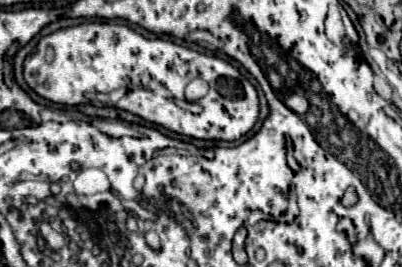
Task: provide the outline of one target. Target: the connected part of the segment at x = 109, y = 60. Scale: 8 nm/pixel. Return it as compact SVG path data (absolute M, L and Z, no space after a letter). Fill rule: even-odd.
M85 22L69 28L61 28L53 34L43 36L35 52L31 52L23 62L23 78L31 90L35 90L41 98L57 102L57 104L95 104L95 96L103 94L107 104L113 104L121 110L133 112L153 124L159 124L177 134L185 134L191 138L203 140L237 140L247 134L259 116L259 98L249 80L237 74L237 68L215 55L191 50L184 45L177 45L171 40L162 38L141 38L127 26L107 22ZM193 78L203 78L209 84L209 94L205 96L205 108L199 114L187 110L187 102L183 96L185 86Z

